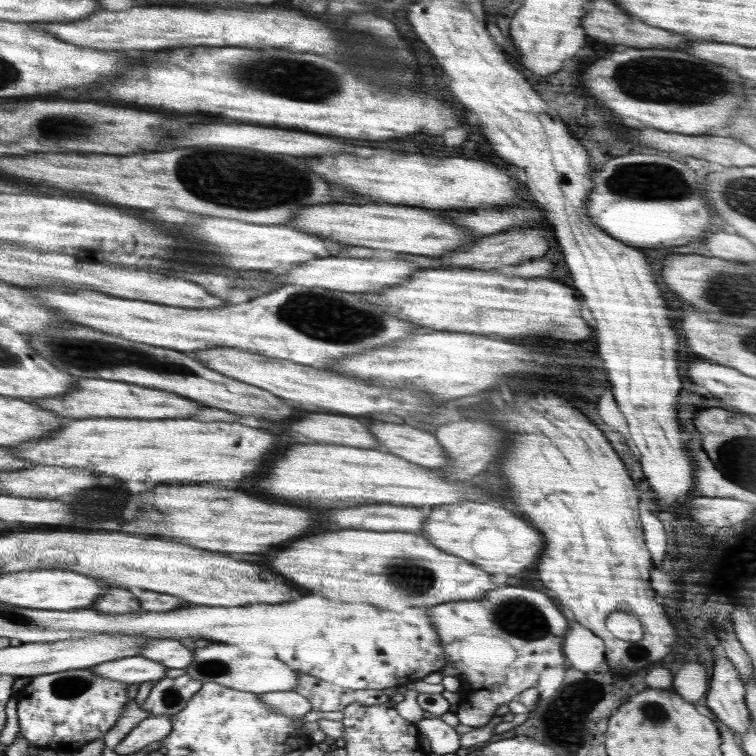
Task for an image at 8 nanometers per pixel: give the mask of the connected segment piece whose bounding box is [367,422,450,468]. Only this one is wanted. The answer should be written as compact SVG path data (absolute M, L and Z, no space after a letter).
M384 422L367 428L380 441L382 450L402 456L414 464L428 468L444 468L450 464L450 455L444 451L434 432L418 430L408 424Z

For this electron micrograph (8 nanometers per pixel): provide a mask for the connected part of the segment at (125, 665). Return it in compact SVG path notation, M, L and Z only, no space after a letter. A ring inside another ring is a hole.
M142 656L134 658L122 658L93 667L95 673L102 677L122 680L128 684L148 682L150 680L159 681L165 676L169 668L158 661L153 661Z

